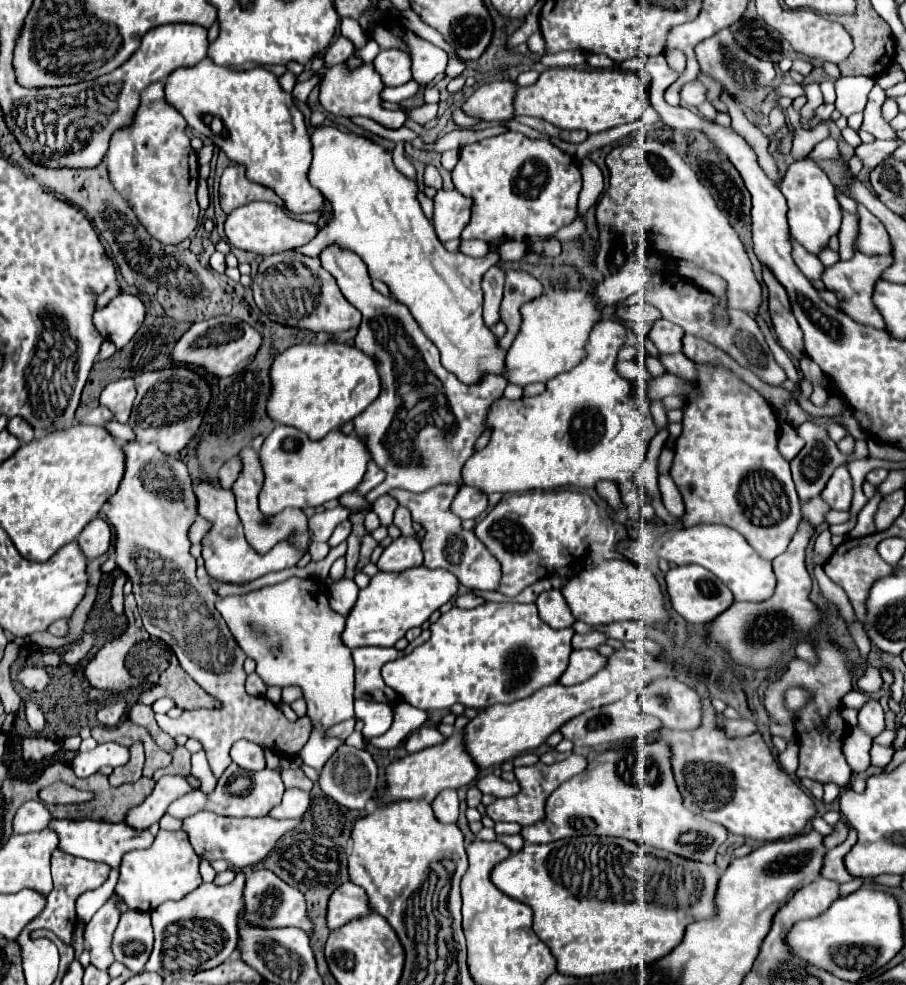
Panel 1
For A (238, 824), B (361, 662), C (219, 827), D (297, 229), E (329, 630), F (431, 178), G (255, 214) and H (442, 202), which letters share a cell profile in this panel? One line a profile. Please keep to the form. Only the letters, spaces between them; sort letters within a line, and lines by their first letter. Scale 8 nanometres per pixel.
A C
B
D G
E
F
H

